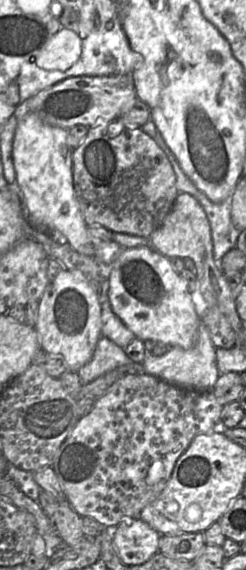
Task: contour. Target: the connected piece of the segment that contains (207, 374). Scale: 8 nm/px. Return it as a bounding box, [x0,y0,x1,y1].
[142,322,220,390]

